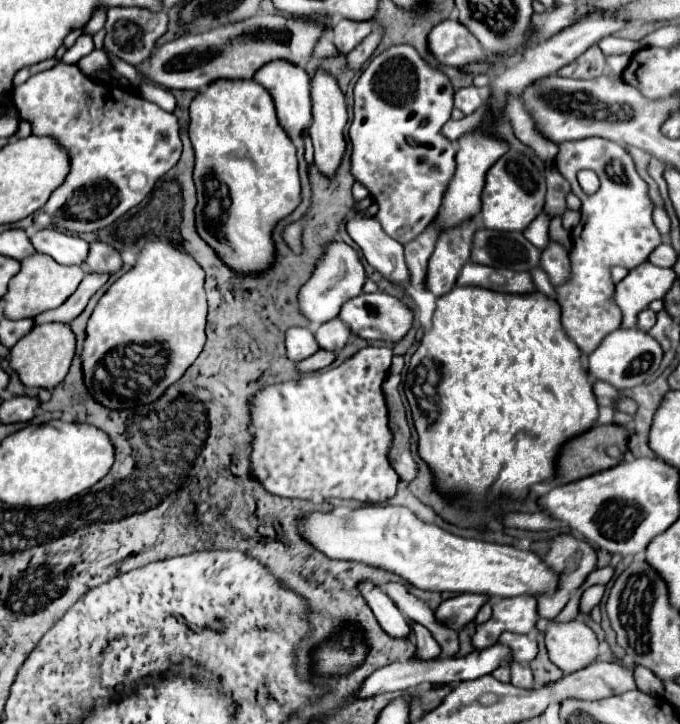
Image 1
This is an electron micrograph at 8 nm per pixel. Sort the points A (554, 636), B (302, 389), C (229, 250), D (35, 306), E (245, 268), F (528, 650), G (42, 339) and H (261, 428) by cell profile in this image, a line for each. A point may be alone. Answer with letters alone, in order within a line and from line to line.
A
B H
C E
D
F
G

